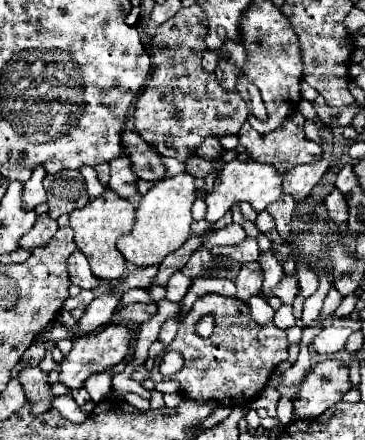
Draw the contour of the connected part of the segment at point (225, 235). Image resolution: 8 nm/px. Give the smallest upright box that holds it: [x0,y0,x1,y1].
[205,224,247,250]

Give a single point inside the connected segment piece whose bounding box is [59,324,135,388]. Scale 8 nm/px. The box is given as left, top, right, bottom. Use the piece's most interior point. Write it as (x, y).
(91, 353)

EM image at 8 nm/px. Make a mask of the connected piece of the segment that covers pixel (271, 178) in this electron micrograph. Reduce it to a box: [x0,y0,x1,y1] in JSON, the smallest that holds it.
[205,160,285,224]

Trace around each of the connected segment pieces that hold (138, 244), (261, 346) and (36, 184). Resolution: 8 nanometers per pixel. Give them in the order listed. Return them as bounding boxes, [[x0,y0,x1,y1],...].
[[117,172,195,266],[169,294,287,404],[23,166,47,210]]

